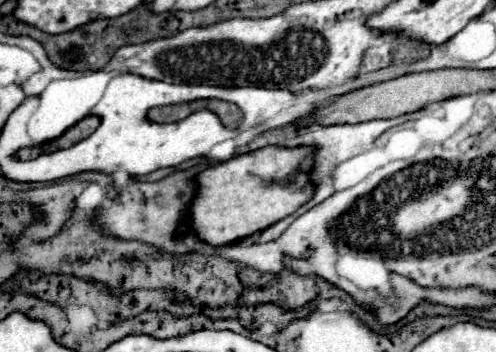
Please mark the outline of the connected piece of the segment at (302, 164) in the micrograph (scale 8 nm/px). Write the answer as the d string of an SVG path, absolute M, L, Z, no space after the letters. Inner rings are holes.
M262 147L258 151L236 155L220 165L204 169L196 183L198 193L192 201L192 229L200 235L200 239L212 243L212 245L226 245L236 243L244 237L254 235L256 231L262 231L276 221L284 219L286 215L294 213L298 207L308 203L314 197L316 185L310 179L312 167L314 167L314 147Z

